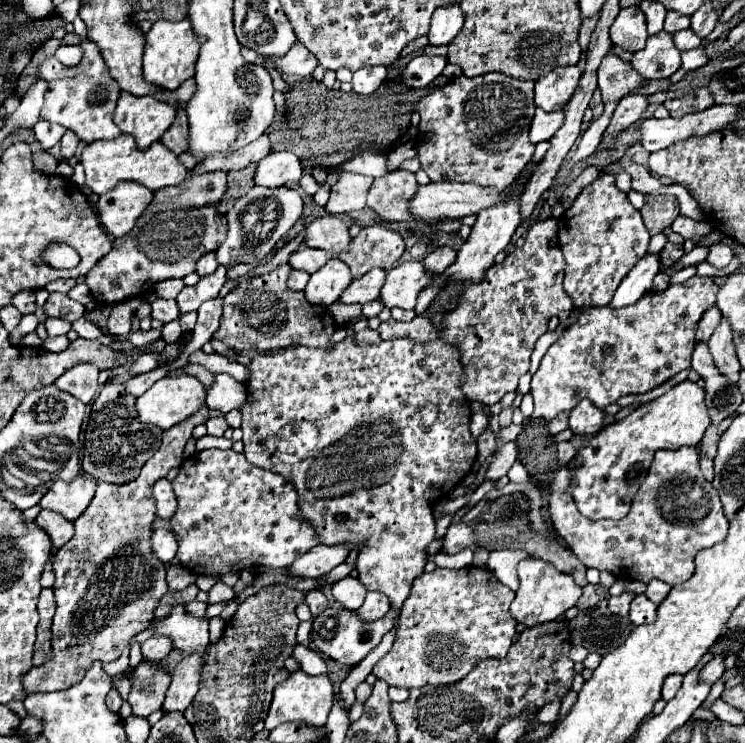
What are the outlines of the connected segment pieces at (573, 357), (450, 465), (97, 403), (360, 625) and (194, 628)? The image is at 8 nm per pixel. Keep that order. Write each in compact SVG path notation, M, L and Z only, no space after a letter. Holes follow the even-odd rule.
M691 277L683 285L669 285L667 291L647 293L637 305L579 311L577 321L549 347L541 367L533 375L533 419L551 421L557 413L571 411L581 399L591 399L603 409L617 403L623 395L647 393L679 371L689 369L697 323L715 305L717 291L715 279Z
M363 329L351 337L345 337L335 347L325 349L309 349L309 347L295 347L287 349L283 353L271 353L271 355L255 355L251 363L247 365L249 381L247 381L247 399L241 405L241 429L243 429L243 443L245 443L245 457L251 465L279 473L291 481L299 493L299 507L303 511L303 517L317 527L319 541L325 545L335 543L347 543L347 545L365 545L357 557L357 571L359 581L365 585L367 591L379 591L385 593L391 601L391 607L401 607L411 593L411 583L415 577L423 573L423 567L427 563L427 553L423 551L435 537L435 517L433 507L441 499L445 499L471 471L475 459L477 459L477 439L473 439L469 431L469 419L471 419L471 403L465 403L467 397L461 391L461 385L465 383L463 363L459 351L443 341L427 341L427 343L415 343L407 337L393 337L383 341L377 331Z
M111 383L101 389L91 405L89 423L83 443L83 471L105 483L129 483L137 479L141 467L161 447L163 429L157 425L143 425L135 411L135 397L125 391L123 383Z
M329 607L327 611L323 611L321 615L315 617L313 629L311 629L311 641L315 643L317 651L321 651L325 657L329 657L341 665L355 667L371 649L375 649L379 645L381 637L393 629L397 617L399 617L399 613L395 609L389 609L389 613L383 619L379 619L375 623L363 623L363 621L359 621L359 617L353 611L349 611L345 607ZM331 617L337 621L337 625L333 629L327 629L325 621Z
M181 605L173 607L169 617L155 619L151 629L155 635L169 635L175 649L181 649L187 655L205 655L209 647L209 621L187 615Z

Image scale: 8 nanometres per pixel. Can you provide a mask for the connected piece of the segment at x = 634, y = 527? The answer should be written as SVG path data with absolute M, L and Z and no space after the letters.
M693 447L655 453L647 479L639 495L635 495L635 505L621 521L591 521L583 517L575 501L567 497L567 483L567 465L563 465L549 485L549 513L555 531L587 567L609 571L623 579L643 583L661 579L669 585L685 583L695 573L697 551L723 541L729 531L729 519L723 513L719 493L703 477L699 453Z

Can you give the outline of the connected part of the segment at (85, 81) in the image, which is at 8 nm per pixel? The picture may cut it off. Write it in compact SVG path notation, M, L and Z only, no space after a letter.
M79 17L73 21L73 33L79 35L81 39L79 45L83 49L83 57L77 65L67 67L65 77L49 81L49 89L45 93L45 105L41 109L41 119L59 123L65 129L71 129L83 143L93 143L99 139L115 139L121 135L121 129L113 123L113 111L115 111L121 87L119 83L115 83L115 79L111 79L107 65L103 63L103 57L99 55L99 49L93 43L89 43L87 31Z

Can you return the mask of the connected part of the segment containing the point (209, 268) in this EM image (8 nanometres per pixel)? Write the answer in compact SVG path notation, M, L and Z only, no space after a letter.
M207 253L207 255L203 255L203 259L199 259L199 263L197 263L197 273L199 273L201 277L205 277L205 275L215 273L217 267L219 267L219 263L217 263L217 259L215 259L215 253Z

